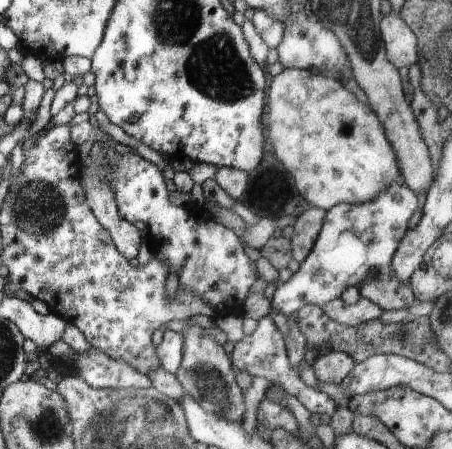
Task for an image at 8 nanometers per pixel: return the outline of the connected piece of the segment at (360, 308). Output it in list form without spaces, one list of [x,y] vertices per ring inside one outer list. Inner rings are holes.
[[[360,297],[356,304],[350,304],[350,306],[338,298],[322,305],[321,308],[328,318],[345,326],[357,326],[370,320],[378,320],[384,312],[380,306],[363,297]]]

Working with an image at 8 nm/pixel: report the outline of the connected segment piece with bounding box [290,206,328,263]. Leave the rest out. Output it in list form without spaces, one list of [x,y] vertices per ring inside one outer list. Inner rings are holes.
[[[308,206],[293,222],[294,234],[290,240],[294,249],[293,259],[298,263],[303,263],[312,254],[321,228],[325,225],[327,214],[328,212],[322,208]]]

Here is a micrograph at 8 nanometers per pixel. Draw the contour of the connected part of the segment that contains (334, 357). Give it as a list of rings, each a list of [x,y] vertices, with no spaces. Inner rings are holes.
[[[331,351],[328,354],[317,357],[312,366],[316,378],[322,384],[341,384],[356,367],[356,362],[348,353]]]

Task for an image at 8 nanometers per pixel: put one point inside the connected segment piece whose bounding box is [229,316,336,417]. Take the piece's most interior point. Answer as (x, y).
(263, 354)

